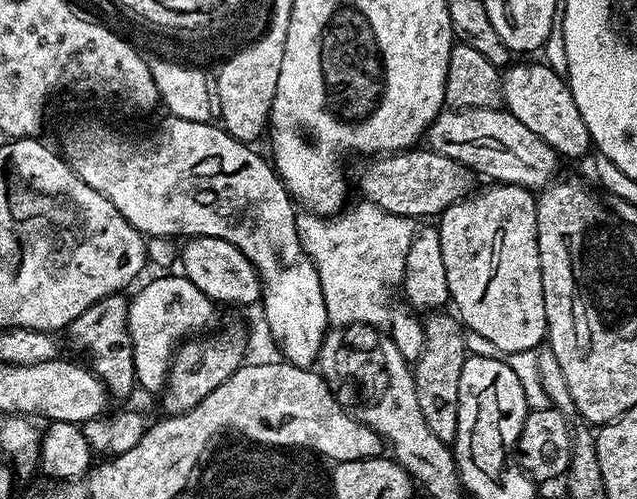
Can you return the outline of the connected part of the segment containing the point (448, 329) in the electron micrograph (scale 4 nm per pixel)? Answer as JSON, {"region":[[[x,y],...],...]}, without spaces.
{"region":[[[431,313],[426,316],[422,347],[418,358],[414,360],[413,374],[417,405],[421,405],[421,413],[429,429],[433,429],[433,433],[442,443],[451,445],[454,444],[457,433],[459,382],[461,365],[465,358],[465,335],[452,316],[451,320],[443,314],[447,313]]]}

